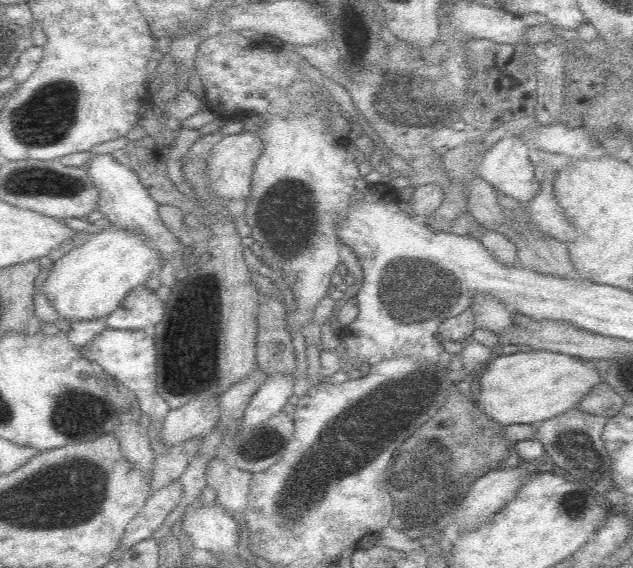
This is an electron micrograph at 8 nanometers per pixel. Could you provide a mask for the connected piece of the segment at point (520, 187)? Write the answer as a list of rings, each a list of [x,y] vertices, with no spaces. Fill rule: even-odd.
[[[499,135],[499,137],[505,137],[505,139],[499,139],[497,143],[493,143],[491,151],[485,151],[483,153],[483,159],[479,159],[479,175],[489,181],[495,189],[499,189],[499,193],[505,193],[513,199],[517,199],[519,203],[523,205],[529,205],[529,201],[541,191],[541,181],[535,181],[535,177],[531,175],[533,169],[529,169],[529,153],[527,153],[527,147],[529,145],[523,137],[519,135]]]

